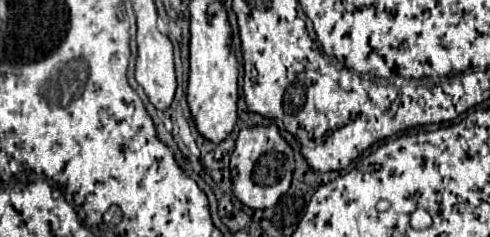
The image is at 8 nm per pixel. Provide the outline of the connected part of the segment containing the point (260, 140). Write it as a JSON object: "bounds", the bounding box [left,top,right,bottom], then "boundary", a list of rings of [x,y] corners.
{"bounds":[231,126,293,208],"boundary":[[[255,126],[243,128],[237,136],[235,150],[231,156],[231,182],[235,198],[249,208],[271,208],[291,186],[293,174],[293,152],[283,140],[277,126]]]}

